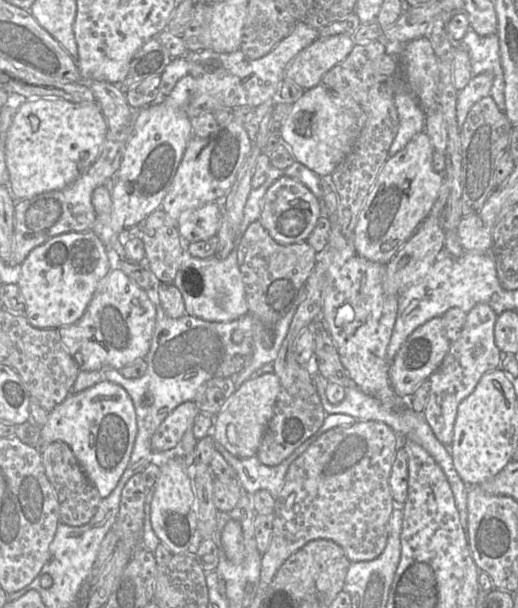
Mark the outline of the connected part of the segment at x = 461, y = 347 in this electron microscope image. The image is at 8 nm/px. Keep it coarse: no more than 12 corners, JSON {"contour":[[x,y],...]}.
{"contour":[[467,312],[428,379],[423,416],[448,448],[459,404],[501,365],[497,316]]}

